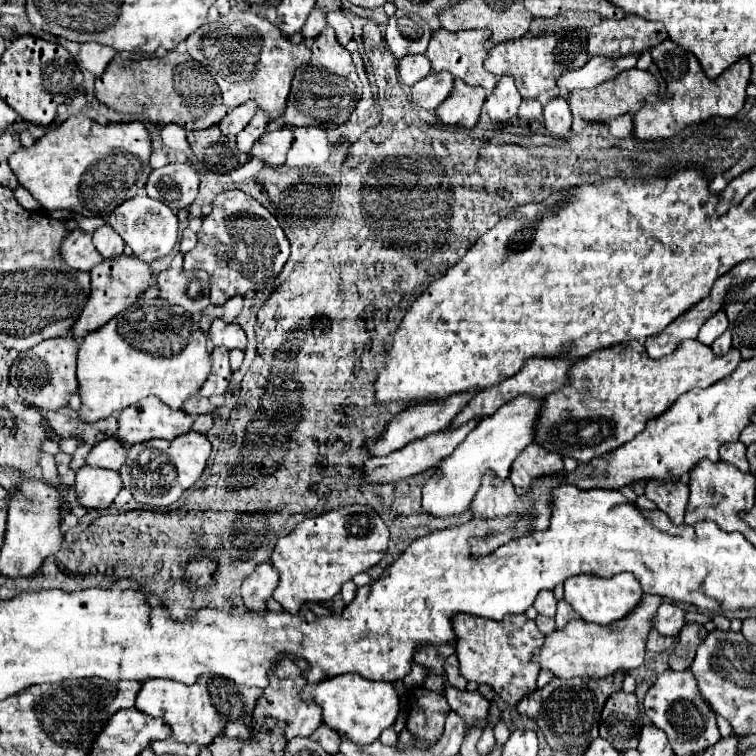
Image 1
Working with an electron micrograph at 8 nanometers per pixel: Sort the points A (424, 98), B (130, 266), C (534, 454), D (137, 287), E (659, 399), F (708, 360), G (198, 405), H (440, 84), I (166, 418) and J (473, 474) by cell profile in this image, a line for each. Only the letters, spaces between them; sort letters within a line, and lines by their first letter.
A H
B D
C
E F
G
I
J

